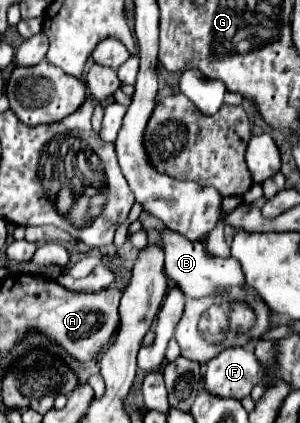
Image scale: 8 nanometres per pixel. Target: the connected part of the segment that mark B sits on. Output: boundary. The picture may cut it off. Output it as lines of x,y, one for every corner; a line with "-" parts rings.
166,229
162,233
162,247
166,253
166,263
164,263
164,271
166,275
172,279
172,283
180,285
180,289
184,291
186,297
208,297
212,293
224,293
230,287
246,287
244,281
244,273
240,269
240,263
234,257
212,257
206,253
202,243
192,243
188,239
184,239
182,235

